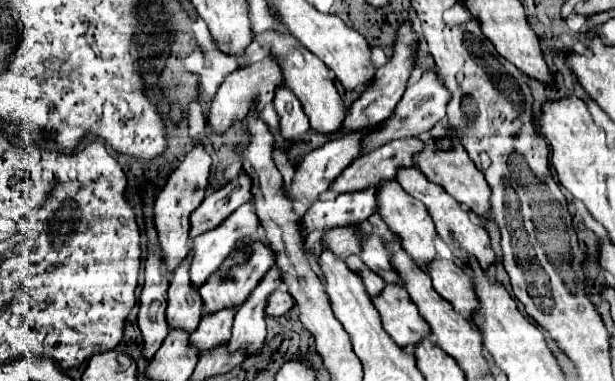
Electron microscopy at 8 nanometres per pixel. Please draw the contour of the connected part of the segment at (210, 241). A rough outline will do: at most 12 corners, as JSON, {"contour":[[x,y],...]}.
{"contour":[[254,201],[194,239],[192,285],[200,287],[240,239],[256,237]]}

